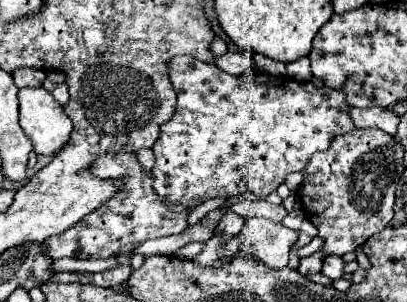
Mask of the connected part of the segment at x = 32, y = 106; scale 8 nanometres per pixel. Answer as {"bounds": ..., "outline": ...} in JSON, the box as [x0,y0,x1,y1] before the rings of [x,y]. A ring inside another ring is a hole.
{"bounds":[18,88,72,156],"outline":[[[30,88],[18,92],[20,126],[32,140],[34,152],[42,156],[56,154],[70,138],[72,120],[64,108],[54,100],[52,92],[44,88]]]}

